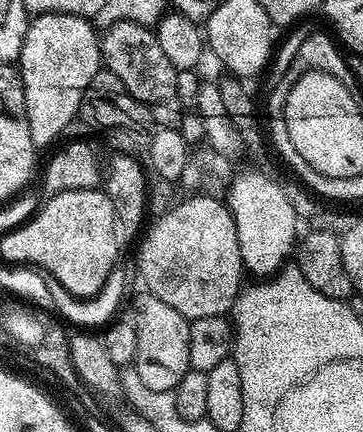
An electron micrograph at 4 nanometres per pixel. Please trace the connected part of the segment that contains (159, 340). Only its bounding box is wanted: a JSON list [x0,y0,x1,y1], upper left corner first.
[135,291,190,391]

